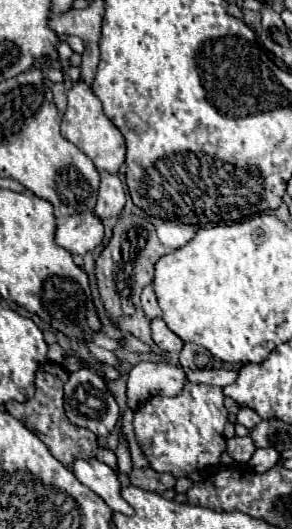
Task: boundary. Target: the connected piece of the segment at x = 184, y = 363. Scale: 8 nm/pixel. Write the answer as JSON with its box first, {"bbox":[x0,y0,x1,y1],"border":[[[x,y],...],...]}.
{"bbox":[179,342,211,370],"border":[[[187,342],[183,348],[181,348],[181,352],[179,352],[179,364],[181,364],[181,368],[191,368],[191,370],[197,370],[197,364],[195,364],[195,356],[197,354],[207,354],[209,358],[211,358],[211,354],[205,350],[205,348],[201,348],[201,346],[197,346],[197,344],[193,344],[193,342]]]}

